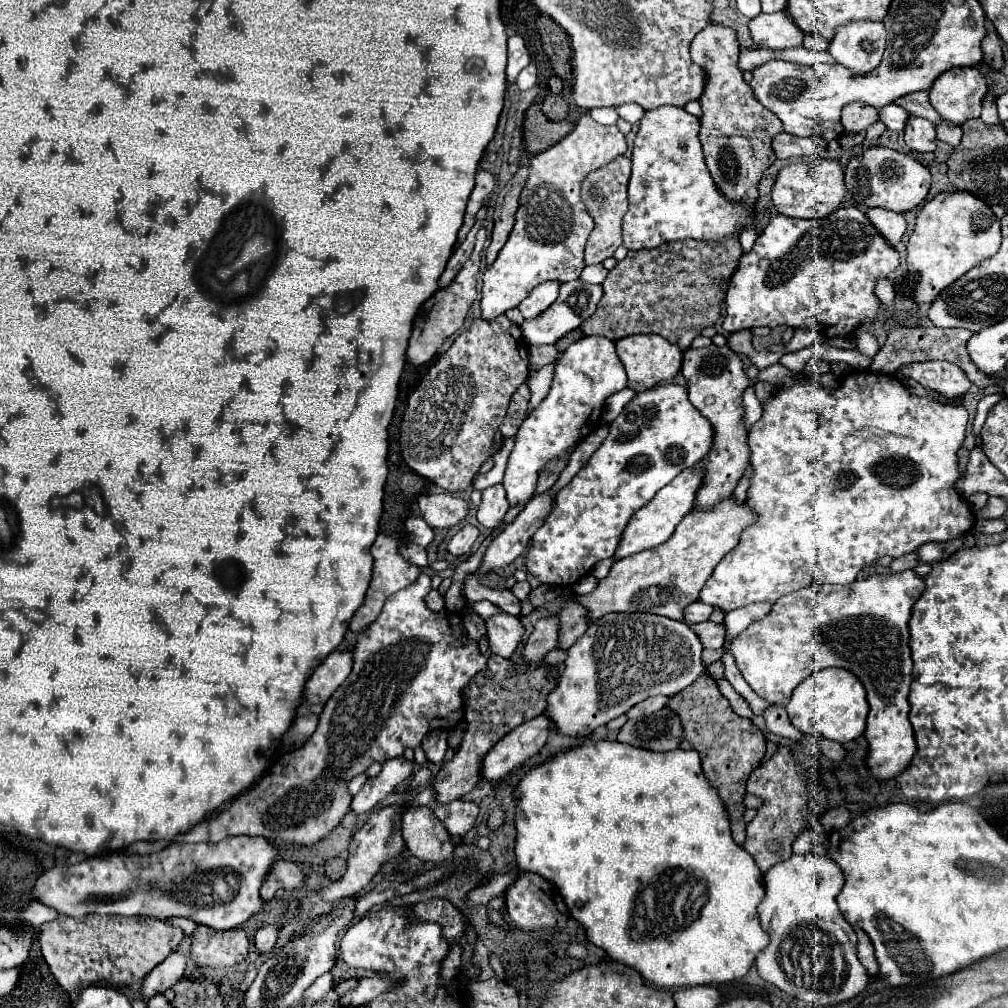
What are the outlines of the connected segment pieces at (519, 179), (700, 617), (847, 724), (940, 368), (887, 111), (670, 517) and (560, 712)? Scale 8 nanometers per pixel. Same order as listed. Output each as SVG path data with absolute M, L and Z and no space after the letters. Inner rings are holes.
M521 167L513 179L501 189L499 197L497 197L497 203L495 203L495 229L493 229L493 237L491 237L491 245L487 247L487 265L491 265L495 259L497 259L497 253L503 249L511 229L513 229L513 223L515 223L515 213L517 213L517 199L519 199L519 193L521 193L521 187L527 179L527 167Z
M697 601L697 603L693 603L693 605L687 607L685 617L687 617L687 621L691 621L691 623L701 623L701 621L707 621L711 613L713 613L713 607L711 607L711 605L707 605L707 603L703 603L703 601Z
M821 669L799 683L787 705L787 713L791 723L803 733L823 735L837 743L847 743L863 735L869 705L865 699L865 687L855 675L843 669Z
M923 361L923 363L909 363L907 367L897 369L897 375L905 379L915 379L927 389L935 389L945 399L955 399L965 395L971 381L967 379L961 367L947 361Z
M891 103L889 107L883 107L879 111L879 119L891 129L891 131L903 131L905 123L909 119L909 111L905 111L903 107Z
M701 465L695 467L695 469L689 467L687 471L681 471L671 483L667 483L667 487L663 487L643 509L639 509L631 517L627 529L623 531L623 539L621 539L621 543L619 543L617 551L615 551L615 559L621 559L621 557L627 557L627 555L639 553L643 549L657 547L659 543L667 541L673 535L675 527L681 523L681 519L693 509L691 505L695 503L695 497L697 497L695 493L701 487L703 477L705 477L705 471L703 471Z
M611 613L603 619L591 621L585 635L569 647L565 659L565 671L559 679L557 689L547 697L547 713L555 721L561 733L565 735L589 735L595 727L607 725L611 719L627 713L633 705L641 703L653 695L677 695L685 691L705 673L705 665L701 661L701 641L689 629L689 625L681 621L673 621L669 617L659 617L653 613Z

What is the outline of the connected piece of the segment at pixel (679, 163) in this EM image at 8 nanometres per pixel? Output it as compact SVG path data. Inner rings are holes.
M663 105L651 111L645 111L633 147L633 173L629 181L629 209L623 217L623 247L637 249L653 249L663 243L697 239L705 243L717 243L727 237L739 235L745 229L755 229L757 219L751 207L745 201L727 199L713 183L709 169L703 159L701 143L699 143L699 119L687 113L681 107Z

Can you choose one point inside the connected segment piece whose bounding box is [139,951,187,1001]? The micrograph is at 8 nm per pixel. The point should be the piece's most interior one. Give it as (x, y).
(171, 971)

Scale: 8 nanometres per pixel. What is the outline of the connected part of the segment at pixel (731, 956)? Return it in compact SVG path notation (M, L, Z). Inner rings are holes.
M587 738L579 747L571 747L567 751L555 753L549 761L533 767L525 777L517 783L517 805L515 805L515 857L521 871L537 873L549 879L553 885L561 889L561 895L571 911L571 917L577 919L585 929L591 943L603 947L607 955L617 961L623 961L635 967L647 981L659 987L693 987L693 985L709 985L709 983L729 983L747 975L759 951L767 947L767 931L763 931L757 915L757 905L763 901L763 873L755 867L755 859L731 839L727 811L717 795L717 791L709 785L701 771L701 759L697 751L675 749L667 753L647 751L641 747L631 747L629 743L619 741L591 741Z

